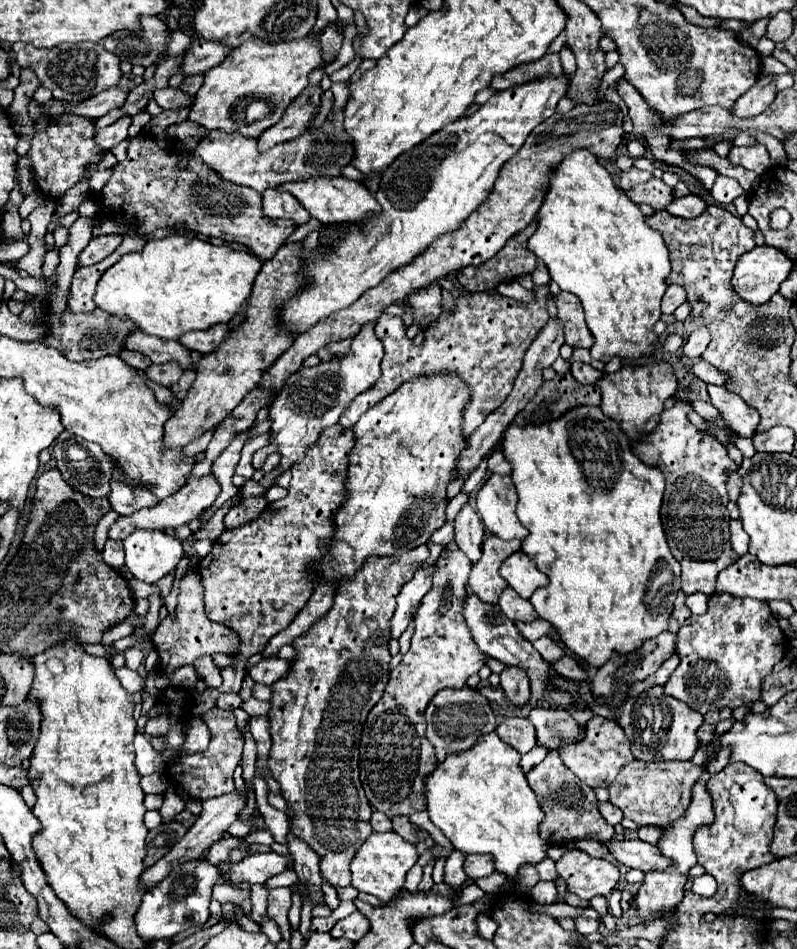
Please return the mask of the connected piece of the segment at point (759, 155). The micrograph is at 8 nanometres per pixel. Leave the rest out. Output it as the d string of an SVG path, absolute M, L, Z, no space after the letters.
M763 144L755 146L733 146L727 154L727 160L733 164L739 164L743 168L749 168L757 174L763 174L771 164L769 164L769 152Z

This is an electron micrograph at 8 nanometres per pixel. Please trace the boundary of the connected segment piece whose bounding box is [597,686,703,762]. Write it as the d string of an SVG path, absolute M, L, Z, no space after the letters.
M655 686L649 688L645 692L641 692L635 698L629 698L625 704L621 704L619 708L607 708L607 706L599 706L597 710L599 716L607 716L607 718L615 718L627 738L631 740L631 750L633 756L637 760L691 760L693 754L697 752L697 728L703 724L703 716L689 708L685 702L667 696L663 692L663 686Z

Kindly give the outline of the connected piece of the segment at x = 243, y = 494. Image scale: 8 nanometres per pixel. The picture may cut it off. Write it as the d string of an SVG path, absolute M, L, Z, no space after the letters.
M367 324L365 328L361 328L361 332L353 338L353 346L351 352L347 356L343 356L341 360L331 360L331 362L321 362L317 368L301 368L299 372L295 372L285 388L277 394L277 398L271 402L269 406L269 418L271 418L271 430L269 430L269 442L277 446L277 454L281 456L281 462L275 470L271 470L269 474L265 474L261 480L253 480L249 478L241 488L237 488L237 496L239 502L245 502L249 498L259 498L265 496L267 488L275 484L275 480L291 468L293 462L297 462L299 458L305 456L307 448L311 444L315 444L319 432L327 426L337 424L339 416L343 414L343 410L349 406L349 402L369 390L381 376L381 358L383 358L383 344L377 340L375 332L373 332L373 324Z

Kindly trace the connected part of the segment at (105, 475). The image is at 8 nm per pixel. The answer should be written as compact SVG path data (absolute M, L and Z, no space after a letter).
M63 430L59 434L59 438L55 440L53 446L53 456L57 466L61 468L61 474L65 476L65 480L77 488L83 494L89 494L93 498L97 496L107 496L109 494L109 480L111 480L111 472L113 472L113 464L109 462L109 458L105 456L105 452L87 440L79 440L73 432Z

